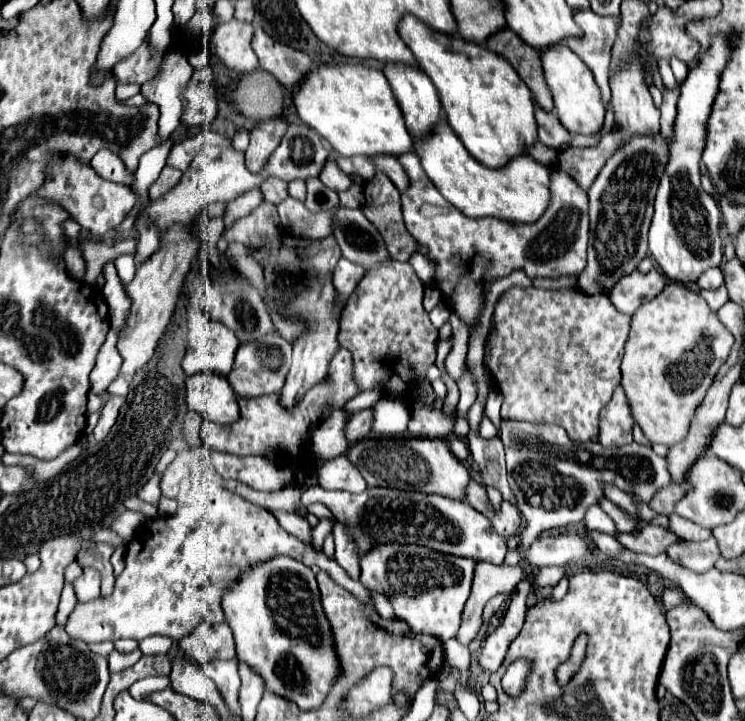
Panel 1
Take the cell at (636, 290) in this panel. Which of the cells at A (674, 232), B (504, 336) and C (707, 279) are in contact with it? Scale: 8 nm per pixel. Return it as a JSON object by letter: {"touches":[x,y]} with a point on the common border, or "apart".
{"A":{"touches":[660,271]},"B":{"touches":[615,306]},"C":"apart"}

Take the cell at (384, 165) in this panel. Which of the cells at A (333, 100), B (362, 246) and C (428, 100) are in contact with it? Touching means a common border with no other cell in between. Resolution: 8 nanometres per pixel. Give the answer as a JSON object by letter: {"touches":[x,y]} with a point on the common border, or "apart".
{"A":{"touches":[383,154]},"B":"apart","C":"apart"}

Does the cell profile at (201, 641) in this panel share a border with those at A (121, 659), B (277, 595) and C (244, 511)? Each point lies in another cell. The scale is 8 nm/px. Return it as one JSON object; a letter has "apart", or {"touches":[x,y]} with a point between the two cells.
{"A":"apart","B":{"touches":[232,636]},"C":{"touches":[195,627]}}

